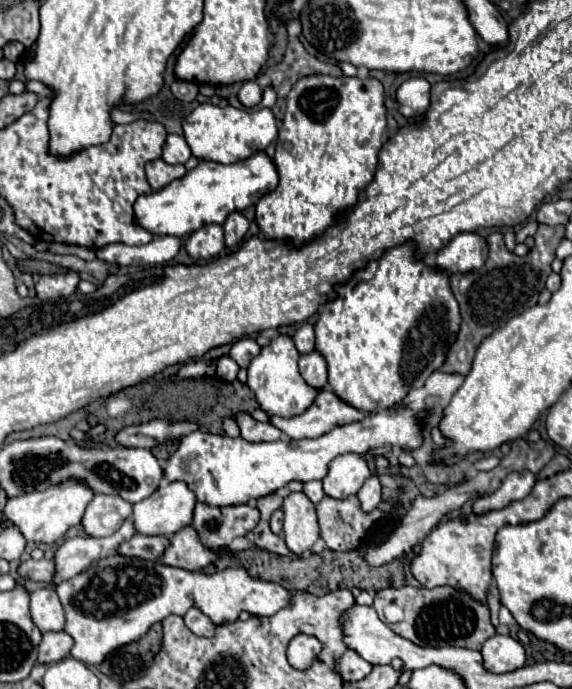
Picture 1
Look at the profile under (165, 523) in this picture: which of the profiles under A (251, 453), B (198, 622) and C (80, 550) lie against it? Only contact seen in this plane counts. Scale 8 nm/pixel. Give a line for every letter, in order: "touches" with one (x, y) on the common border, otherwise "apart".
A: touches (186, 484)
B: apart
C: touches (133, 524)

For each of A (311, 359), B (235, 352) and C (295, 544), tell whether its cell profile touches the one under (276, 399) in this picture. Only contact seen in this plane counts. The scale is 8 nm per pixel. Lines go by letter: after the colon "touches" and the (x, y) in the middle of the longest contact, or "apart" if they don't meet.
A: touches (302, 375)
B: touches (254, 357)
C: apart

